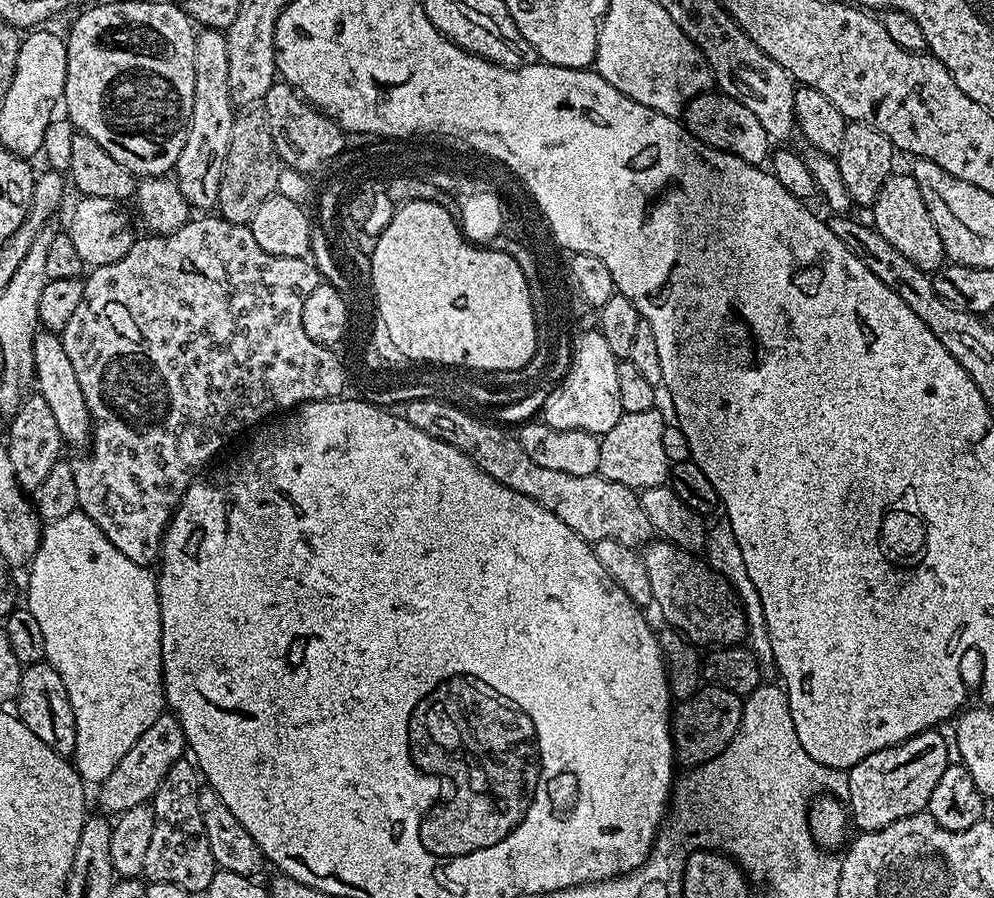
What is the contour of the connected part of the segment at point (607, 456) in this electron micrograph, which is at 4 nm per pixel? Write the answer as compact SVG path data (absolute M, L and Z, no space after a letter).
M655 406L638 413L624 413L614 426L610 426L610 430L600 437L599 475L633 490L667 485L670 461L666 458L666 449L662 447L666 421L659 410Z

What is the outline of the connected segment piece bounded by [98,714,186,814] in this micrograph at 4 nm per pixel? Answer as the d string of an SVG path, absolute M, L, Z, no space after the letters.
M161 714L154 722L154 726L150 726L150 730L146 730L146 734L142 734L142 738L134 742L134 746L130 746L126 758L118 762L110 778L99 784L100 804L105 808L101 809L108 814L119 814L139 804L148 804L168 771L185 755L184 752L186 752L186 741L182 726L175 716Z

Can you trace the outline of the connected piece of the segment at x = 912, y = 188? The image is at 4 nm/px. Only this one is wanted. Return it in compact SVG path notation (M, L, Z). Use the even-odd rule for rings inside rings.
M911 174L889 176L878 198L870 206L870 212L872 212L871 223L878 234L890 242L899 253L904 254L914 266L920 267L922 271L929 274L944 267L946 257L942 238L939 237L938 227L930 216L926 202L923 201L918 182Z

